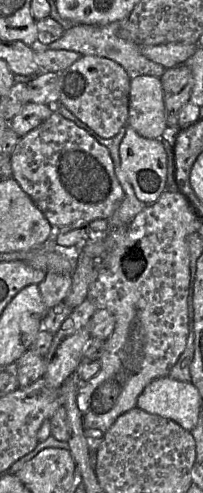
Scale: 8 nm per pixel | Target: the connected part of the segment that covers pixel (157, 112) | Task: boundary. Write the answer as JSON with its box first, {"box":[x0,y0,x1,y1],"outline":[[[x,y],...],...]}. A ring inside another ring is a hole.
{"box":[127,75,168,138],"outline":[[[149,75],[131,78],[127,125],[145,138],[168,138],[163,89],[159,78]]]}

